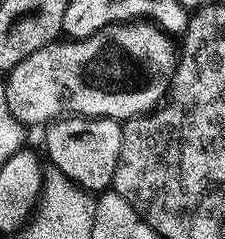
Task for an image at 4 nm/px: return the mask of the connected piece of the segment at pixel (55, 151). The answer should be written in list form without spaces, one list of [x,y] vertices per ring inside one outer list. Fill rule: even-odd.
[[[63,117],[47,126],[46,155],[51,159],[53,170],[64,173],[77,187],[87,193],[101,193],[113,184],[116,165],[120,161],[122,123],[117,119],[91,119],[89,117]]]

